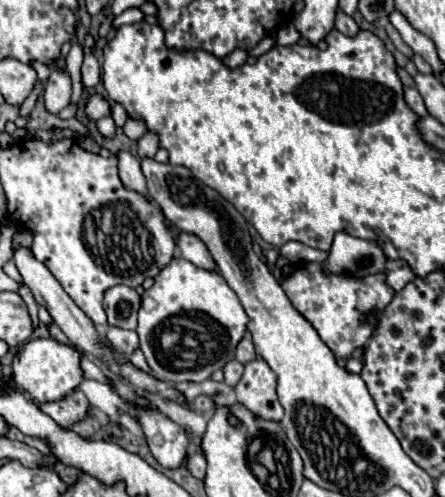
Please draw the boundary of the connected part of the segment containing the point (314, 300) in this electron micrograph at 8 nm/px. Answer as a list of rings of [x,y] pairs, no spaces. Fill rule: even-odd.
[[[318,262],[298,264],[294,272],[282,282],[282,290],[286,292],[292,306],[312,324],[322,342],[342,358],[348,358],[354,348],[362,348],[372,336],[372,326],[360,322],[360,316],[370,308],[384,310],[390,304],[394,290],[384,282],[384,274],[368,276],[366,280],[344,278],[334,274],[324,274]]]

